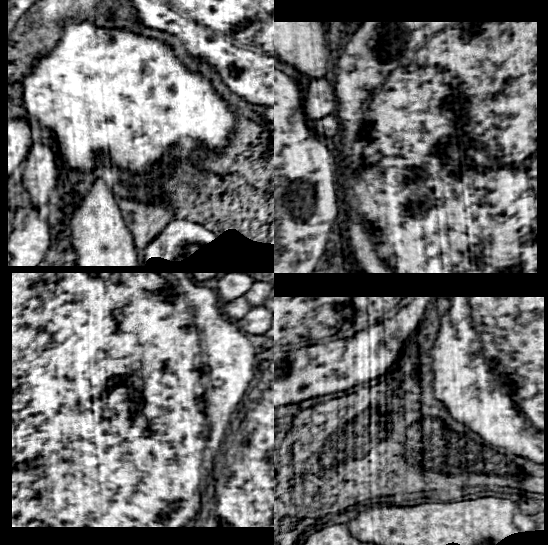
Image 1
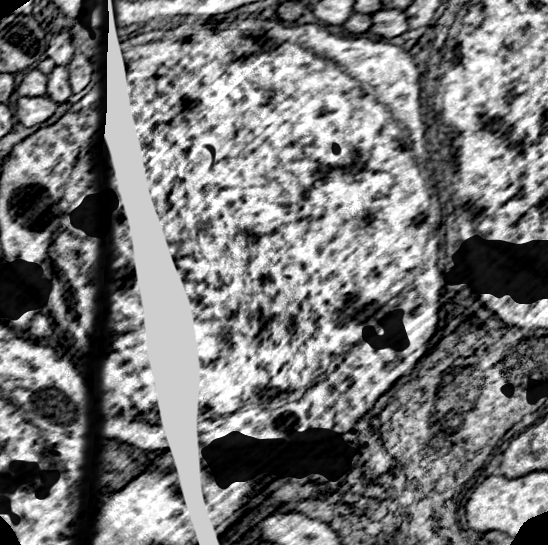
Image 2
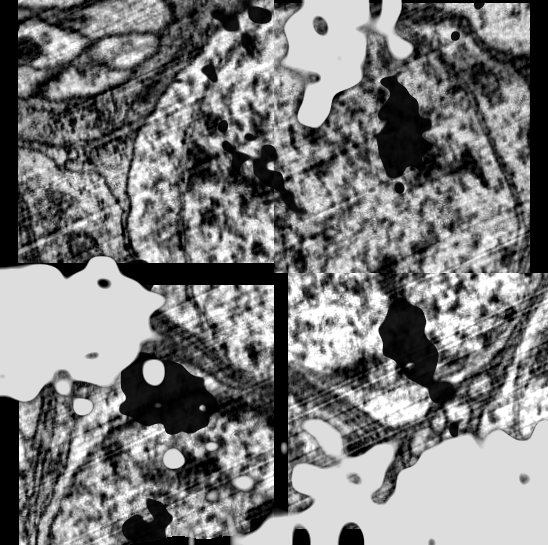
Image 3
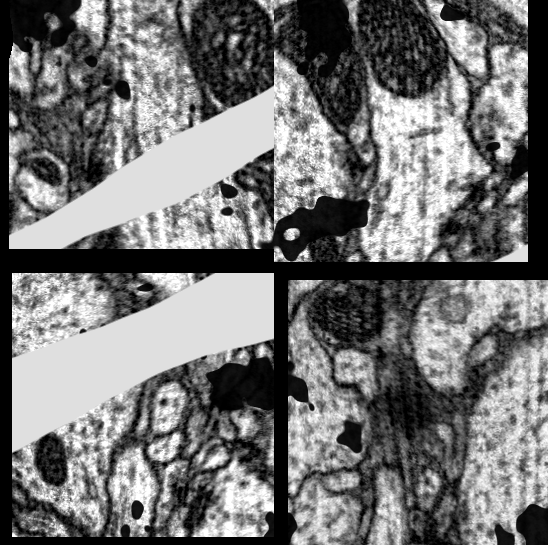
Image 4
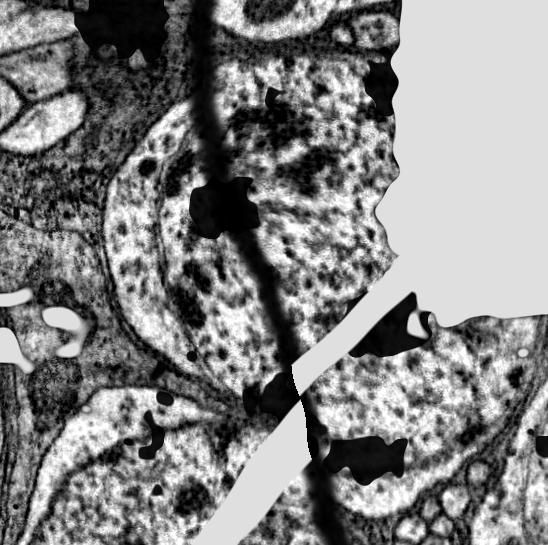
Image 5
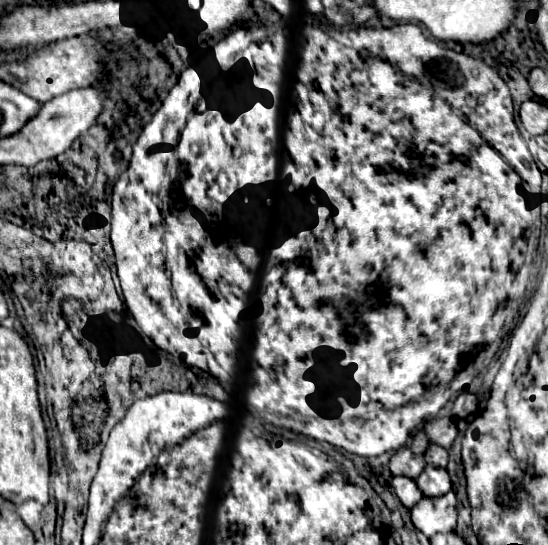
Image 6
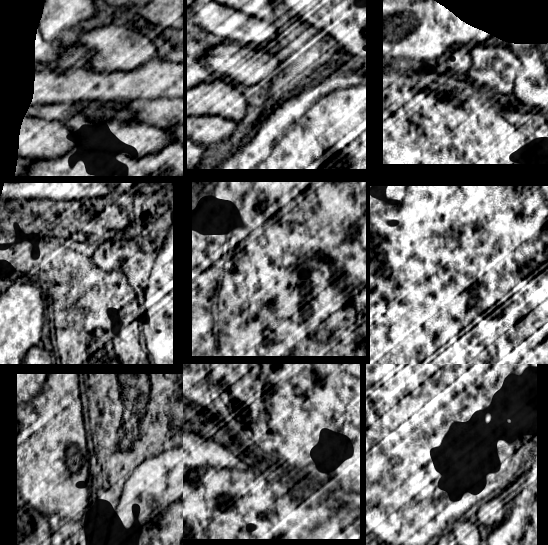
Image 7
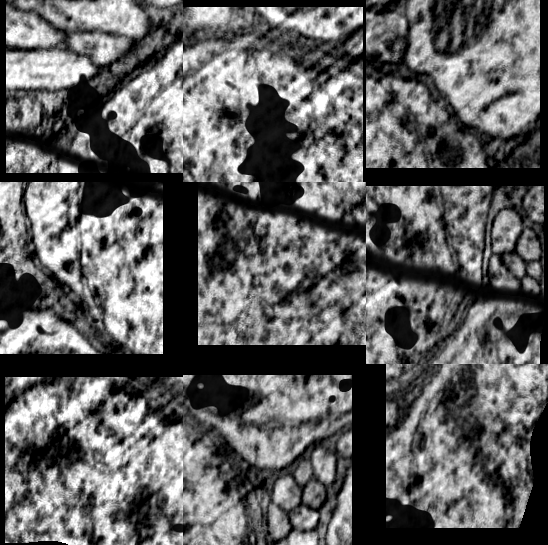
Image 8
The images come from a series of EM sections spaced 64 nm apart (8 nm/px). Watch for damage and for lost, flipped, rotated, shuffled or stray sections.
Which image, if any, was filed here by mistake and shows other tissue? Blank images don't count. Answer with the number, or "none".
4

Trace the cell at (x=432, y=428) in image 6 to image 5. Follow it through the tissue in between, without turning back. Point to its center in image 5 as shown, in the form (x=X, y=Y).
(x=454, y=499)

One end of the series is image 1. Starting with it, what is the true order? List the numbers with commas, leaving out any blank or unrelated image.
1, 2, 5, 6, 3, 8, 7

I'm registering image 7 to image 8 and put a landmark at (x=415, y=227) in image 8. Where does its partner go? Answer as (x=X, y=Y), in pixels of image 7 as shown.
(x=536, y=258)

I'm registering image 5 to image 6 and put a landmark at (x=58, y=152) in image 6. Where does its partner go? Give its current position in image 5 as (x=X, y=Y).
(x=55, y=144)

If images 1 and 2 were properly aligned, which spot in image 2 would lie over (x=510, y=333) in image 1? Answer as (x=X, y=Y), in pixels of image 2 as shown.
(x=536, y=227)

